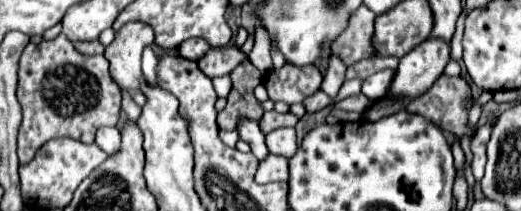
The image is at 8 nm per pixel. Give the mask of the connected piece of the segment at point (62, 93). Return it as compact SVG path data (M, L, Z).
M55 37L53 41L41 41L39 45L29 43L23 49L19 59L19 83L17 83L17 99L23 107L23 121L19 127L17 139L17 155L19 163L25 165L35 157L35 151L49 139L55 137L71 137L83 143L95 141L95 131L99 127L115 127L121 113L121 89L109 75L109 65L105 55L83 55L79 53L73 43L63 37Z

